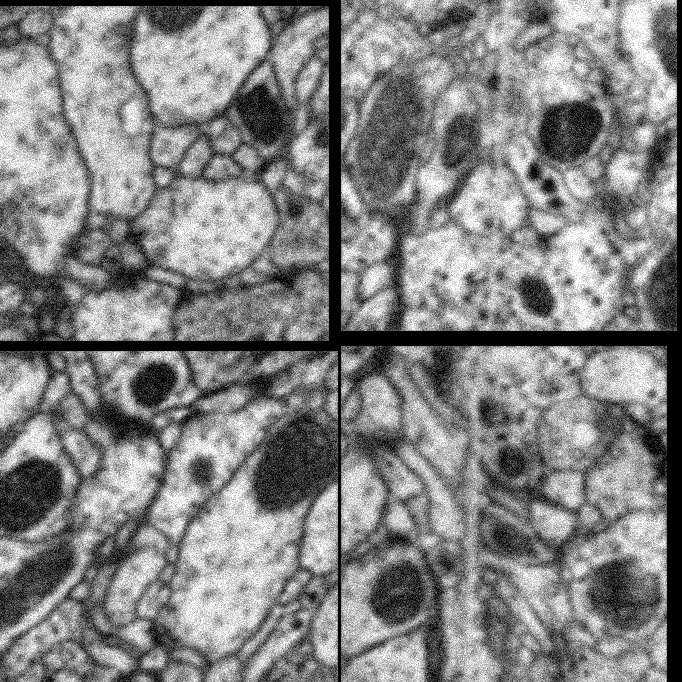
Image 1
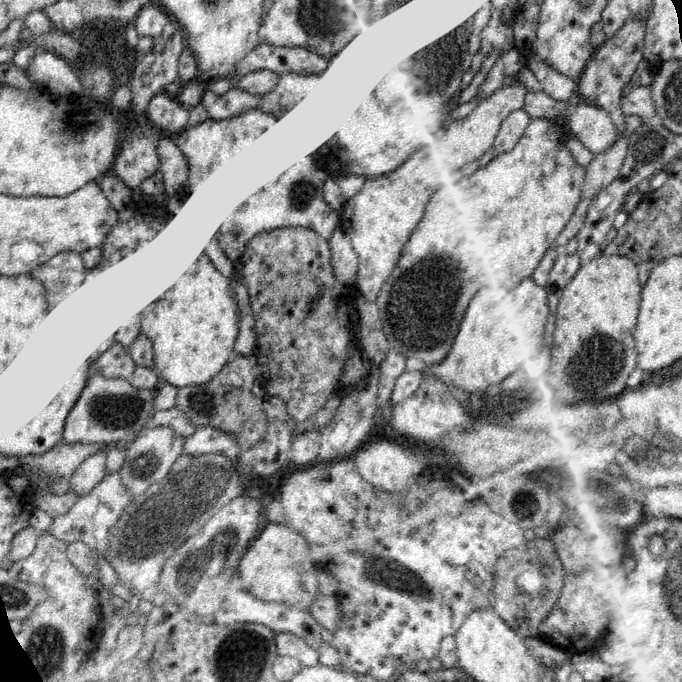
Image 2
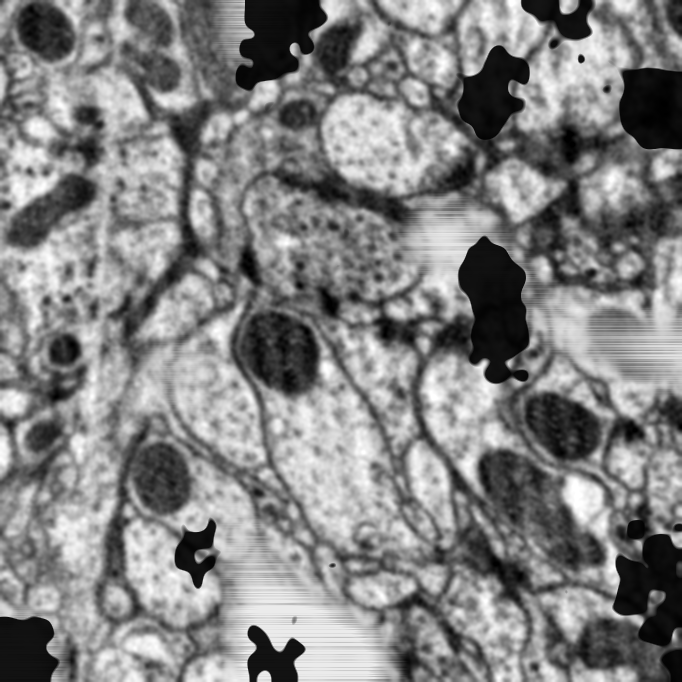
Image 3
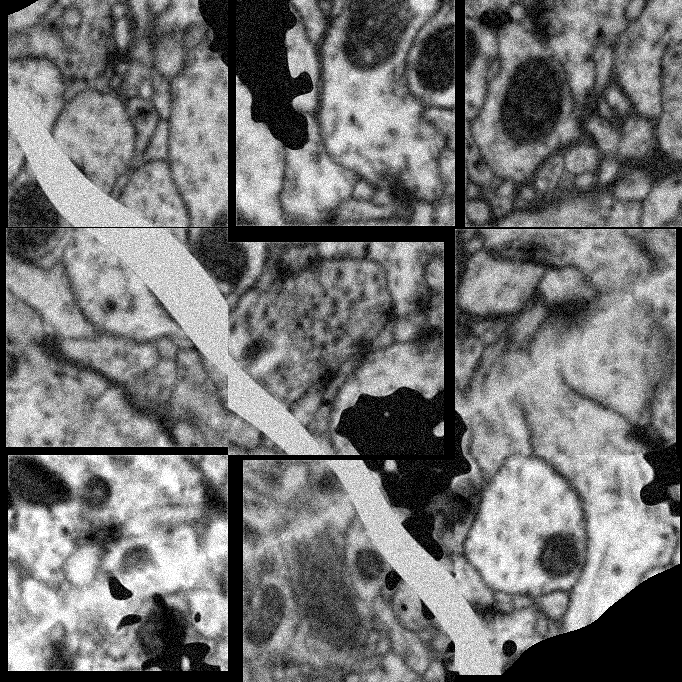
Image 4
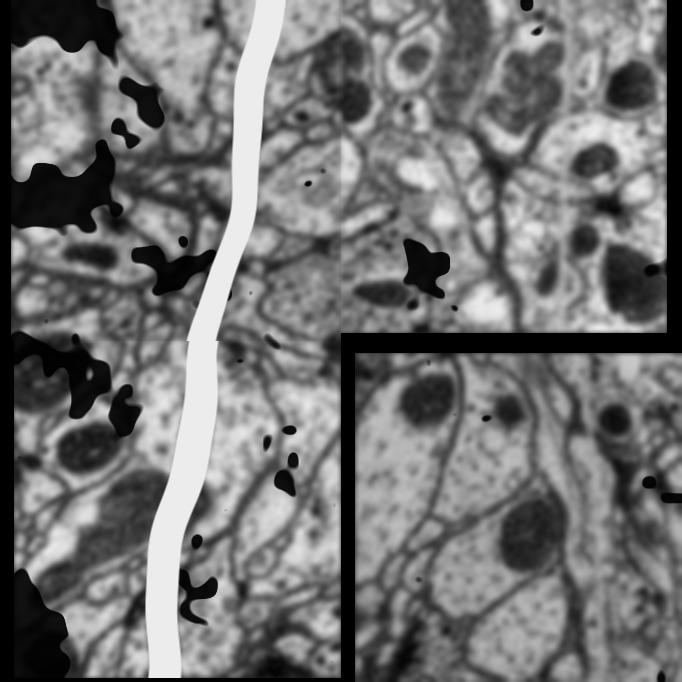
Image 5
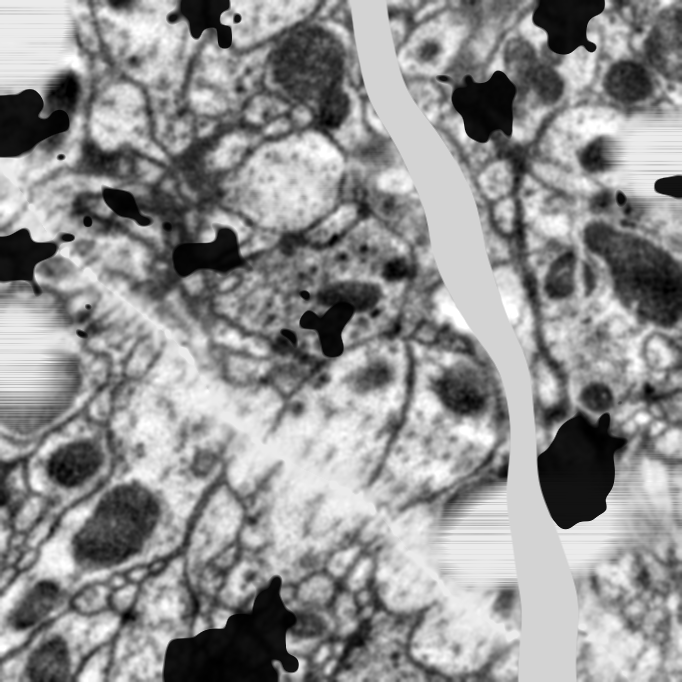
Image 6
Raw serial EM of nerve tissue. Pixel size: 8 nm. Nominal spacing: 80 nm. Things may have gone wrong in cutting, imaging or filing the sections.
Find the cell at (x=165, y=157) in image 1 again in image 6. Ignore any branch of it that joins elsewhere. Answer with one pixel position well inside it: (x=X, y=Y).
(x=222, y=81)

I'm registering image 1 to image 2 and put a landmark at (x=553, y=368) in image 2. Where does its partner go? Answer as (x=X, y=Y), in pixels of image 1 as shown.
(x=384, y=548)

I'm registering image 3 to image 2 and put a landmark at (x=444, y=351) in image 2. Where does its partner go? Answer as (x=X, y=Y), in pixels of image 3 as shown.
(x=233, y=353)

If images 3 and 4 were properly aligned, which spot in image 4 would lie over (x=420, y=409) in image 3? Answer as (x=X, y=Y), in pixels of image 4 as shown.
(x=325, y=134)

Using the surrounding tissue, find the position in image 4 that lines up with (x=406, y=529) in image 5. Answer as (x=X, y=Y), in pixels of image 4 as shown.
(x=179, y=142)

